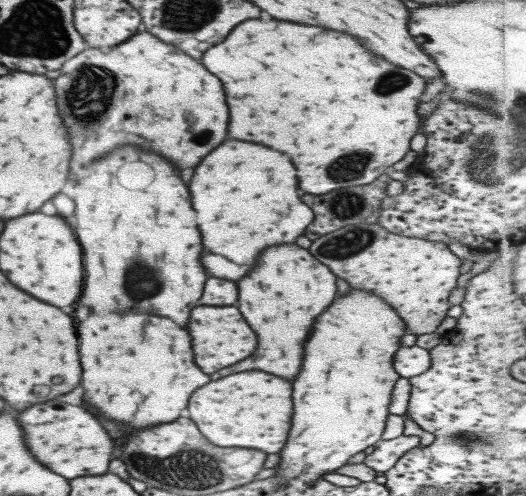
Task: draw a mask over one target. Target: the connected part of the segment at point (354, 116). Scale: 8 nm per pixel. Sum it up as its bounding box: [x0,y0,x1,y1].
[200,20,425,194]

